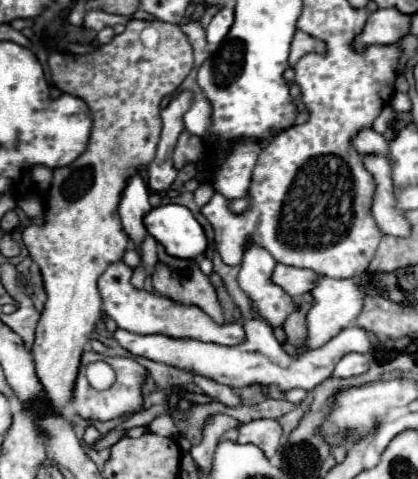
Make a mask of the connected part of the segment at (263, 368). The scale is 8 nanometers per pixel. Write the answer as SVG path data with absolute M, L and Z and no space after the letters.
M259 315L249 319L249 335L245 337L245 341L241 345L233 345L233 347L223 347L217 343L201 343L201 341L193 341L193 339L173 339L173 337L165 337L165 335L135 335L135 333L129 333L123 329L115 331L115 339L123 349L131 351L133 355L161 361L161 363L167 363L167 365L173 365L179 369L195 371L199 375L205 375L205 377L215 379L217 383L225 383L229 387L247 387L253 383L261 383L261 385L277 385L281 391L289 391L293 387L313 389L315 385L319 385L331 377L335 363L343 355L347 355L351 351L355 351L355 353L371 351L371 341L369 341L367 331L363 331L361 327L347 327L339 335L335 335L331 341L327 341L323 347L307 351L297 357L289 357L283 351L281 343L275 339L273 327L269 325L269 321L265 321Z

